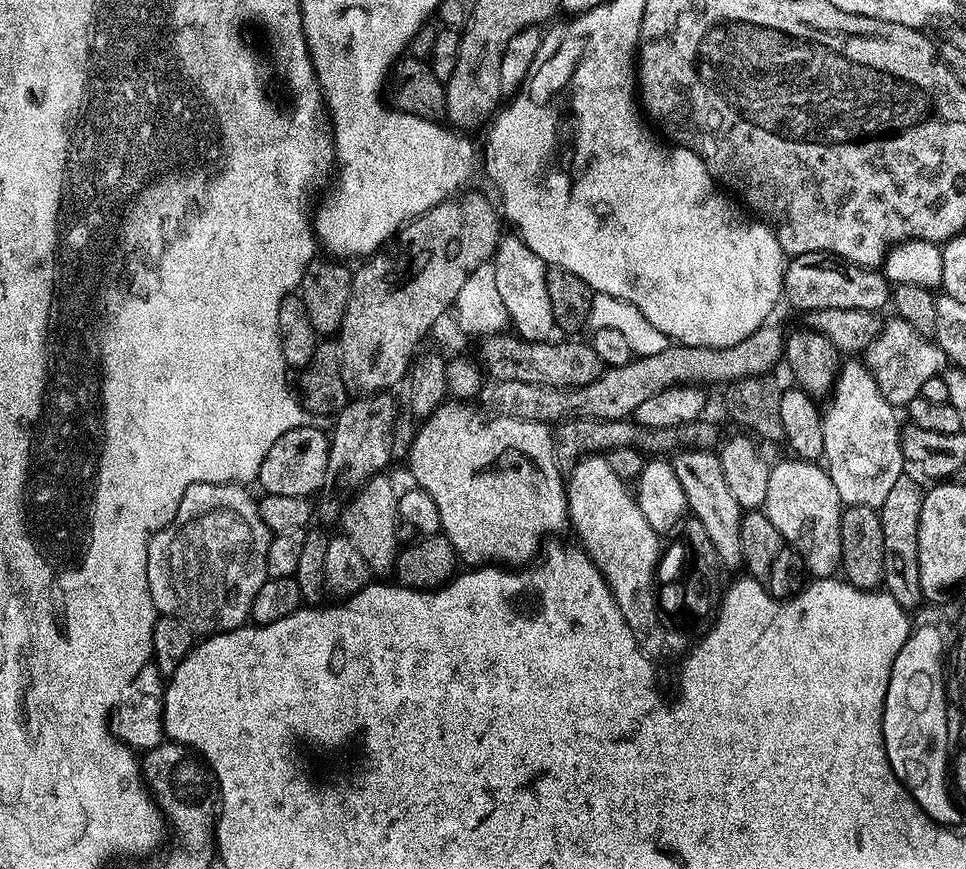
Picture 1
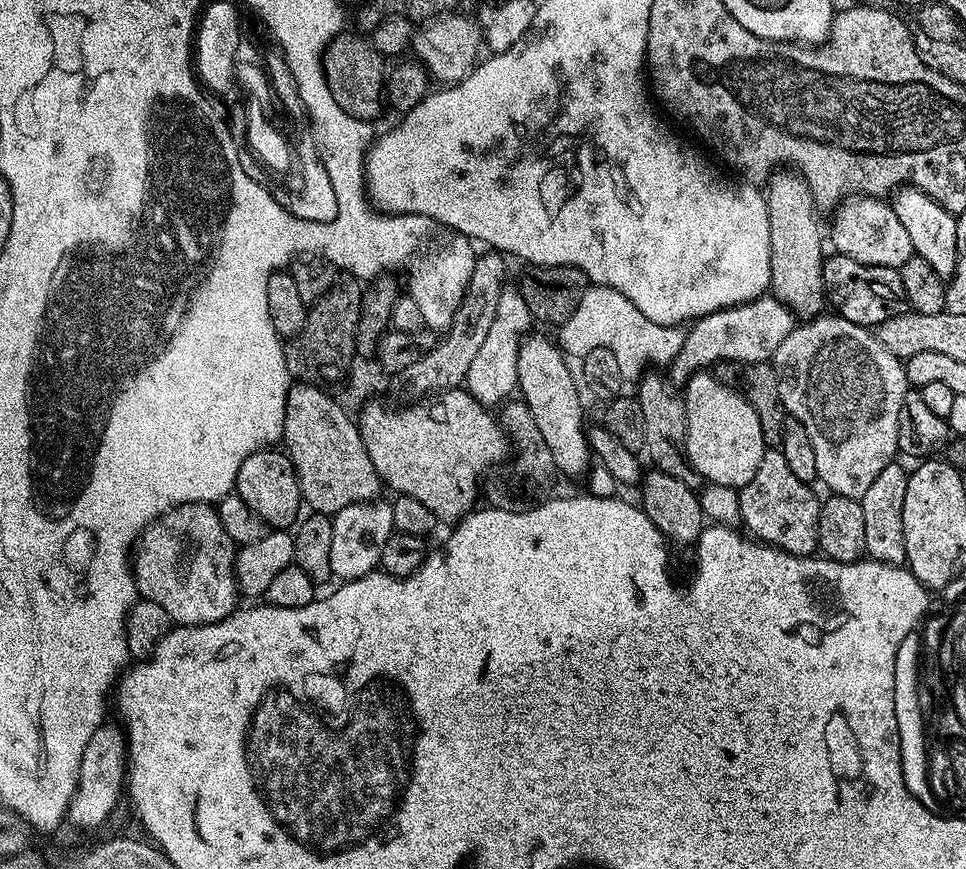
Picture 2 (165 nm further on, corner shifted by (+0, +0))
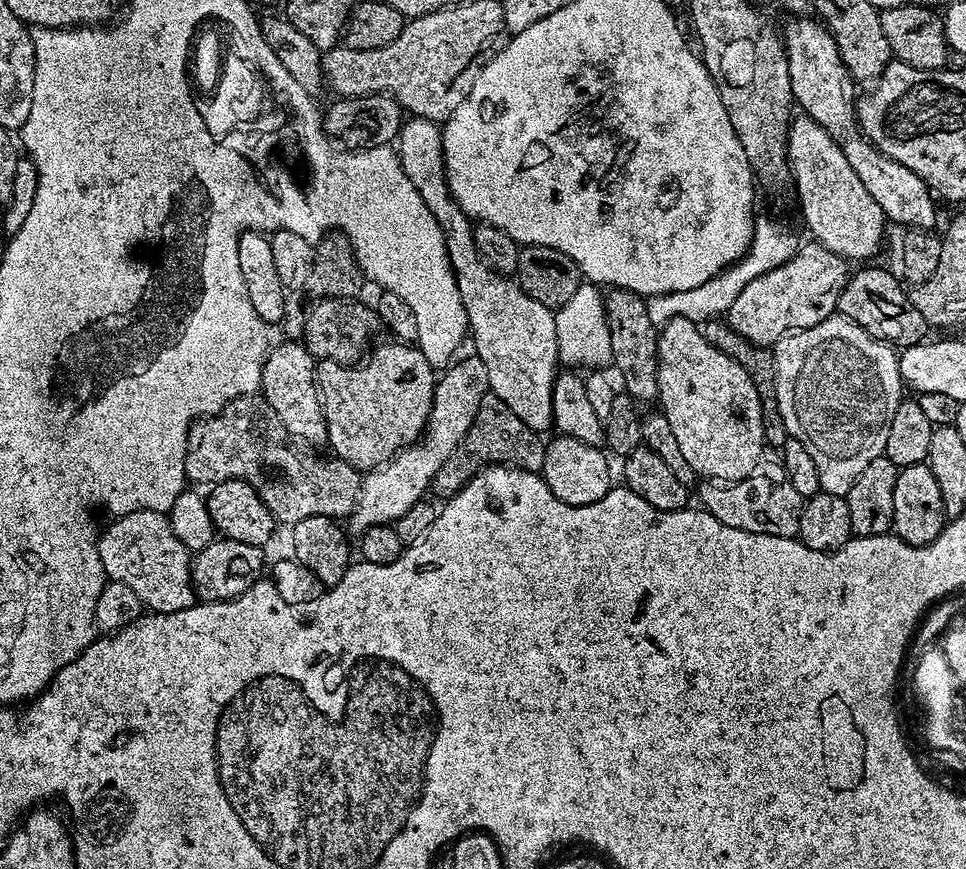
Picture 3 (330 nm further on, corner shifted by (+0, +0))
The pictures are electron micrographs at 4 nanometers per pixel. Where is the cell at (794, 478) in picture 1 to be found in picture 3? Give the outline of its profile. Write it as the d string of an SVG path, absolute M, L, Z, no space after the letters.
M761 459L746 478L731 482L704 482L699 485L703 511L708 512L718 522L746 530L754 534L770 534L778 538L796 538L800 535L800 511L804 500L790 486L786 470L779 459Z

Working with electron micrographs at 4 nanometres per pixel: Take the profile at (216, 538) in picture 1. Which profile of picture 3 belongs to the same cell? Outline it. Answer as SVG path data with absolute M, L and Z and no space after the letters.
M139 508L137 512L115 517L111 523L108 529L100 532L98 541L98 554L108 580L130 586L140 601L154 612L186 610L197 603L192 586L193 553L174 534L163 511Z

